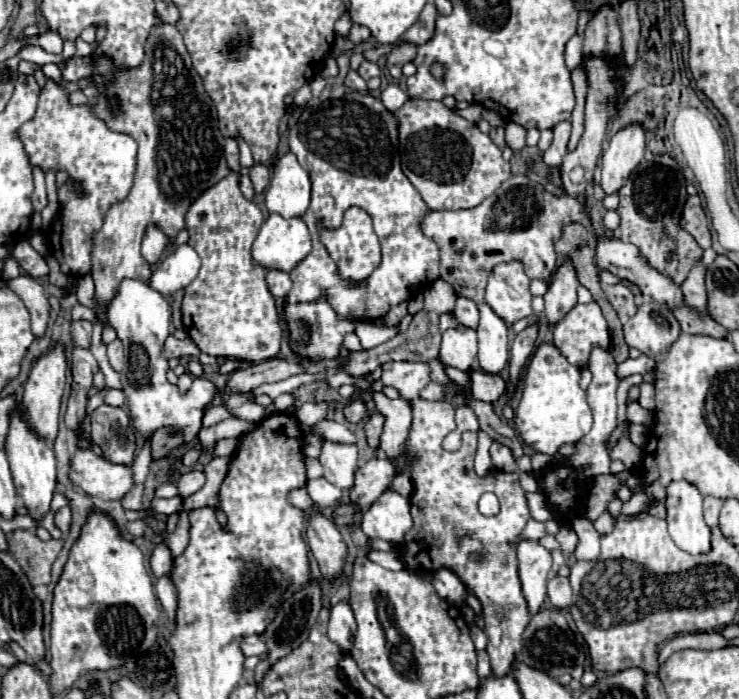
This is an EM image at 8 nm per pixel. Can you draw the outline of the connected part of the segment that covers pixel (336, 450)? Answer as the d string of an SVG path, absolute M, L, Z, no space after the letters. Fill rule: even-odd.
M322 441L318 461L324 467L324 479L338 489L350 489L354 483L354 469L358 459L358 447L354 443L332 443Z

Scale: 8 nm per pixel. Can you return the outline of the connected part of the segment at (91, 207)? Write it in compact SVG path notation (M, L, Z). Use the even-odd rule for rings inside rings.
M48 81L42 89L36 117L22 125L20 135L30 157L30 165L38 165L44 171L58 171L60 167L70 175L70 179L82 181L84 197L76 195L70 181L62 189L58 189L62 209L58 215L58 223L52 223L46 237L50 253L60 263L60 271L66 275L84 277L92 267L92 235L102 227L104 215L110 205L122 201L132 187L138 145L132 137L110 131L104 121L92 115L90 105L68 105L68 93L62 91L54 81Z

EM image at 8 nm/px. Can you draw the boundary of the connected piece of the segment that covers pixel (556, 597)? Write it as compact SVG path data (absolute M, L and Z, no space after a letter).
M552 577L548 581L548 597L552 601L554 607L558 609L568 609L572 605L572 589L570 589L570 583L566 577Z

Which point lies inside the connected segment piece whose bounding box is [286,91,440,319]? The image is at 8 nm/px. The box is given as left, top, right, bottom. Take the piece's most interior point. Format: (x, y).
(351, 144)

